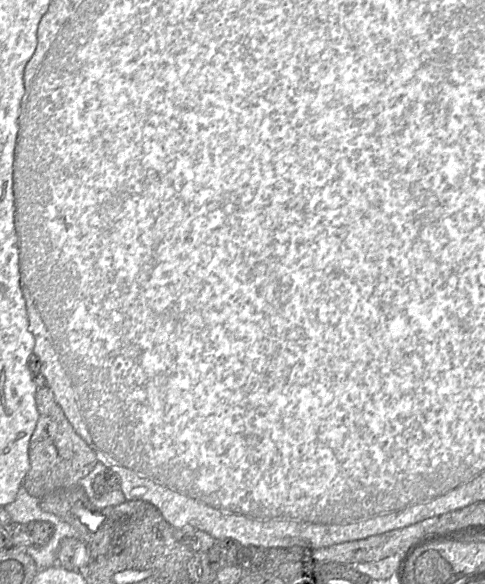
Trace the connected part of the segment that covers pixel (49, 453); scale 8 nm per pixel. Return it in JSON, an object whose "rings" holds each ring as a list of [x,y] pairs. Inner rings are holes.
{"rings":[[[47,386],[37,389],[36,405],[39,412],[36,428],[29,443],[29,470],[24,478],[22,487],[36,498],[41,498],[57,489],[79,486],[79,482],[88,475],[98,462],[95,452],[76,433],[61,407],[57,404],[53,392]]]}

